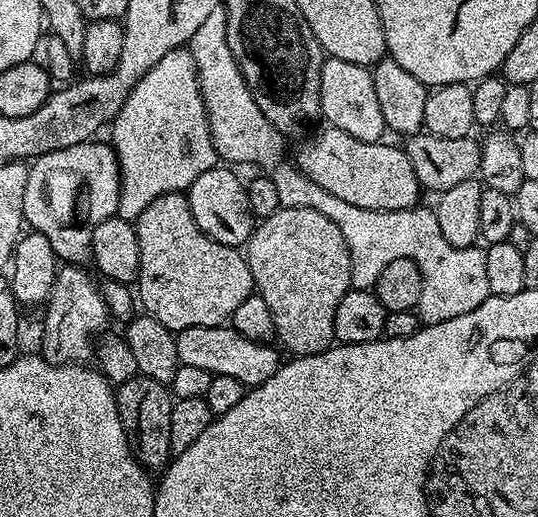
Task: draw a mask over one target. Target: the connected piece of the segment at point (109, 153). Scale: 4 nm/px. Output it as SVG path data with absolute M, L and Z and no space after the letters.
M89 141L44 153L29 164L28 185L24 189L24 220L29 230L44 233L44 237L52 241L55 256L70 265L86 265L91 262L90 242L94 227L100 225L100 221L108 221L118 215L122 188L118 158L109 142L96 142Z

